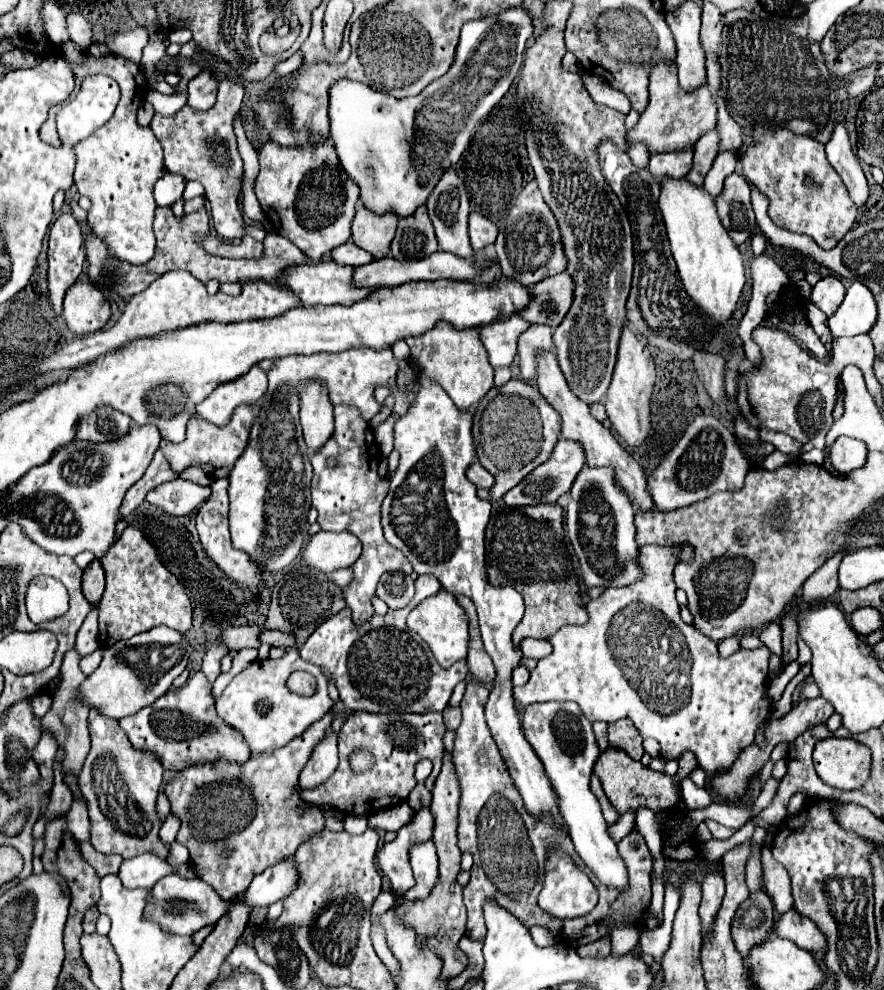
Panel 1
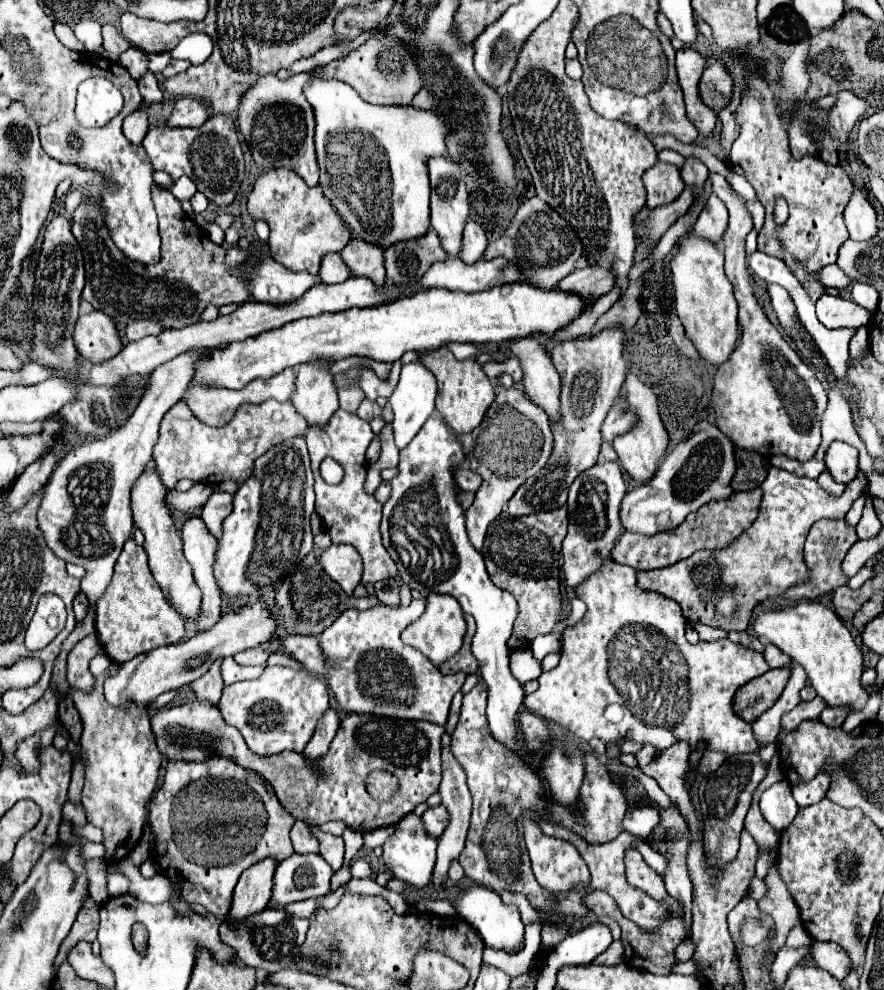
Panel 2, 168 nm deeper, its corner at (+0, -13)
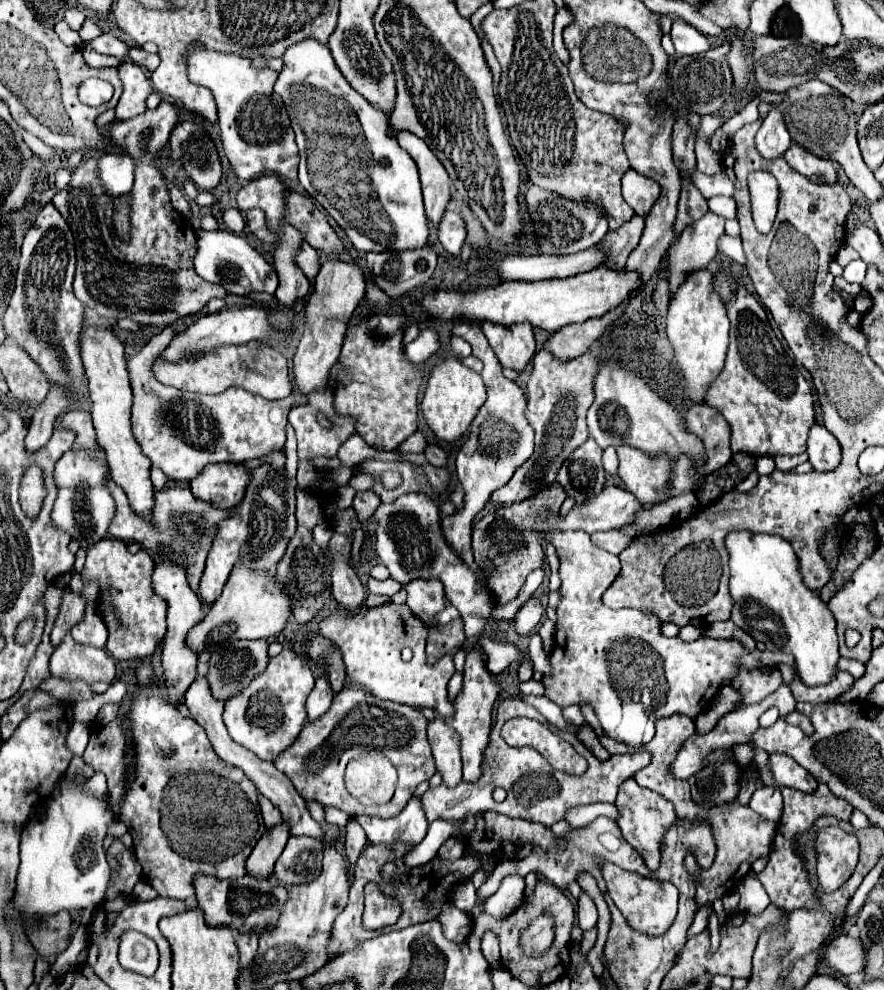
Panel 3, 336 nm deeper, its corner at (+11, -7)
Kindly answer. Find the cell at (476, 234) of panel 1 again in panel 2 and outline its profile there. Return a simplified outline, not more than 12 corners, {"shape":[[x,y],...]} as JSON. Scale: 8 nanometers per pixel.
{"shape":[[468,219],[458,257],[474,263],[488,241],[484,229]]}

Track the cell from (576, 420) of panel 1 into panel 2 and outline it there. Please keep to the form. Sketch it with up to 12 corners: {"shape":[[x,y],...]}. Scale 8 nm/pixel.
{"shape":[[534,337],[510,341],[524,393],[560,419],[560,377]]}

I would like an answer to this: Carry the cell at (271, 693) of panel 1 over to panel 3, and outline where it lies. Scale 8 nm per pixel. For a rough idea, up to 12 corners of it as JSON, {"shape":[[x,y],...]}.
{"shape":[[291,649],[225,701],[229,735],[271,761],[305,725],[315,685]]}

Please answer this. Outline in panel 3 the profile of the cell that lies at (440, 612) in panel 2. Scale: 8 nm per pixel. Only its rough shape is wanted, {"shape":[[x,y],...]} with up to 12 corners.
{"shape":[[417,579],[407,587],[407,605],[429,629],[445,609],[437,579]]}

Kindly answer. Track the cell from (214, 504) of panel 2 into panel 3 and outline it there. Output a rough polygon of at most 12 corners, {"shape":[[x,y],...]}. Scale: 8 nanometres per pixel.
{"shape":[[215,463],[191,481],[191,493],[229,509],[245,495],[243,465]]}

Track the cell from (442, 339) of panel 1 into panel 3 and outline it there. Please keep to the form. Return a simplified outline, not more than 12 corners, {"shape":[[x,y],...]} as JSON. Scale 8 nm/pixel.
{"shape":[[455,357],[429,375],[421,411],[457,441],[485,401],[481,375]]}

